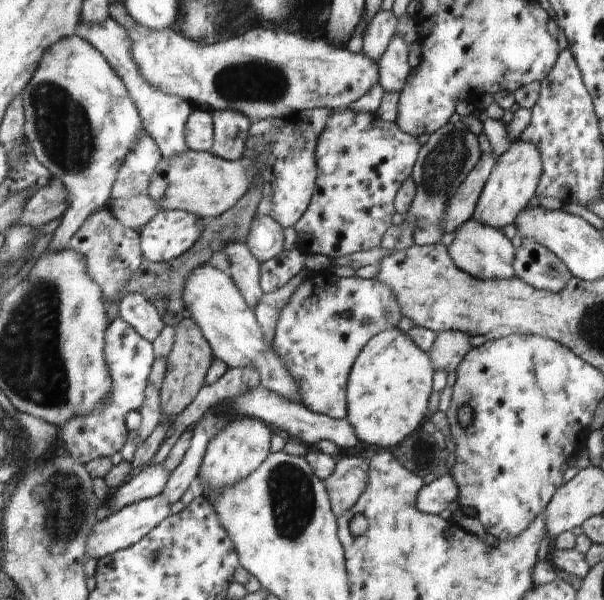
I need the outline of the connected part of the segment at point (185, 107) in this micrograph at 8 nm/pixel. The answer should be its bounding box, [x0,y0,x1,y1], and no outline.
[76,17,193,160]

